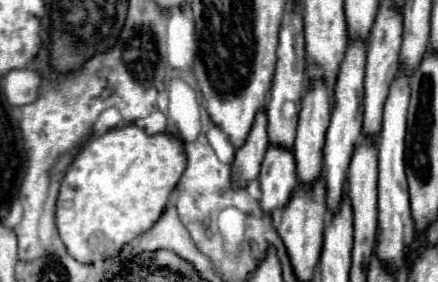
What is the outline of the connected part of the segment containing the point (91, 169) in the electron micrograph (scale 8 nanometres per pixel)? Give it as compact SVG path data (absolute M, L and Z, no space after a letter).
M124 124L90 140L88 146L68 166L56 202L56 224L68 252L78 258L78 262L96 262L108 256L116 256L124 244L132 242L136 236L144 234L158 222L184 168L184 144L174 134L160 132L150 136L136 124Z

